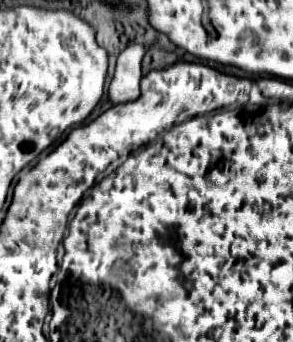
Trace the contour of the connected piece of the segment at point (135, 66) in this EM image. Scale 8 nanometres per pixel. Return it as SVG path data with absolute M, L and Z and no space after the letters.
M143 43L129 45L117 59L115 75L109 87L109 99L113 103L123 103L139 97L139 83L143 77L141 63L147 47Z

